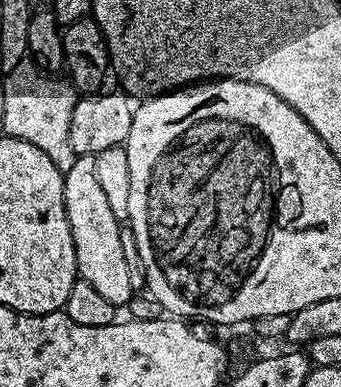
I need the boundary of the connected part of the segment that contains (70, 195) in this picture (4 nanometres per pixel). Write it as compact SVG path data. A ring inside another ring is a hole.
M78 154L75 164L63 171L63 200L67 208L67 220L71 224L71 240L75 244L75 260L80 278L87 280L109 301L114 308L125 308L135 297L130 285L127 262L120 243L122 223L111 212L110 202L99 184L95 154Z

